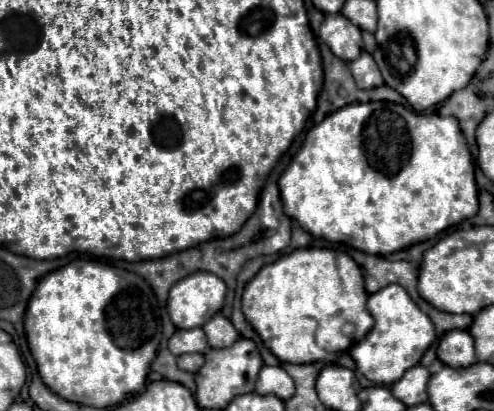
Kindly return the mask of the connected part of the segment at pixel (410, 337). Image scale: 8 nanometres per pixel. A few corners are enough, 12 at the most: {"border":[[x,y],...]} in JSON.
{"border":[[399,284],[371,294],[375,326],[349,356],[393,384],[437,334]]}

